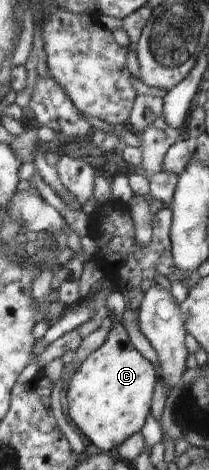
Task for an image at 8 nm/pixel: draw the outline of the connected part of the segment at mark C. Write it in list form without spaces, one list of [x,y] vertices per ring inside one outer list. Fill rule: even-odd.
[[[110,315],[112,328],[100,348],[89,354],[69,382],[67,391],[68,416],[76,430],[88,438],[91,449],[95,451],[109,452],[117,448],[127,438],[139,433],[147,416],[151,413],[151,400],[153,400],[153,388],[158,381],[158,374],[153,364],[145,359],[129,340],[127,331],[116,316]]]

